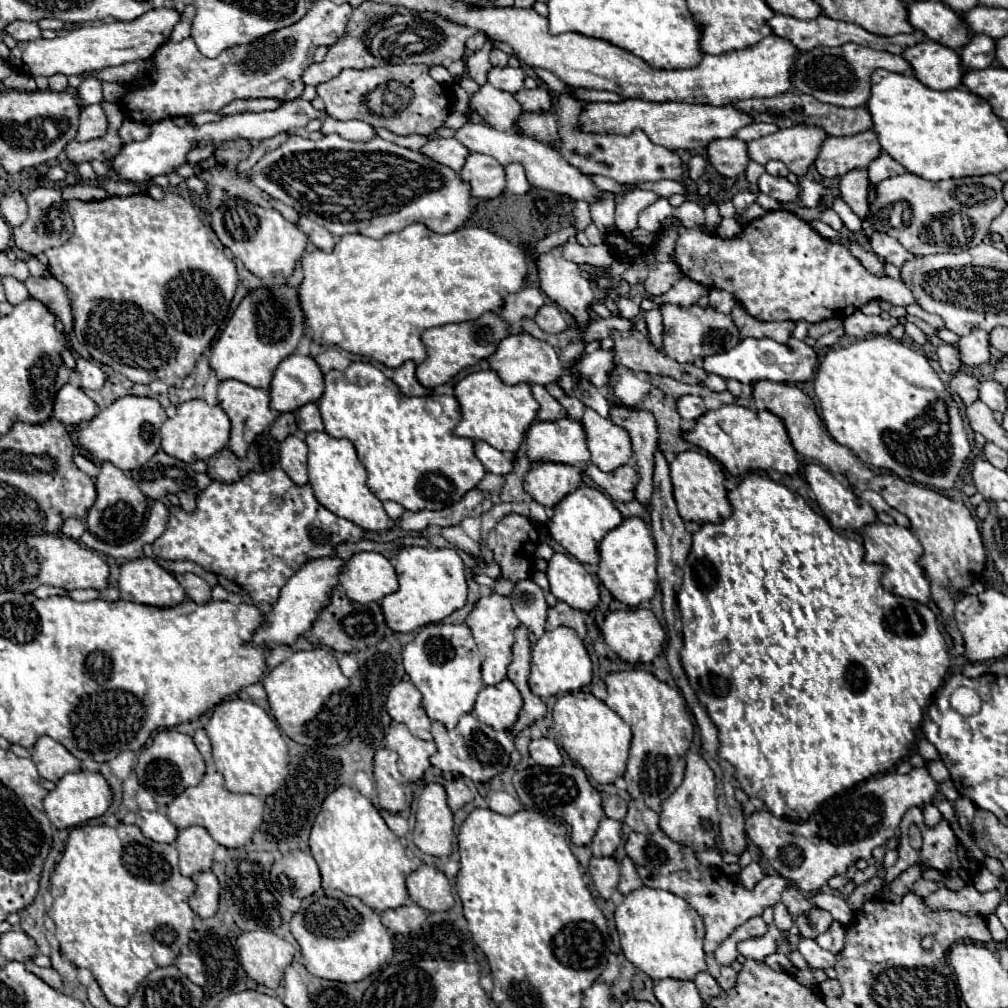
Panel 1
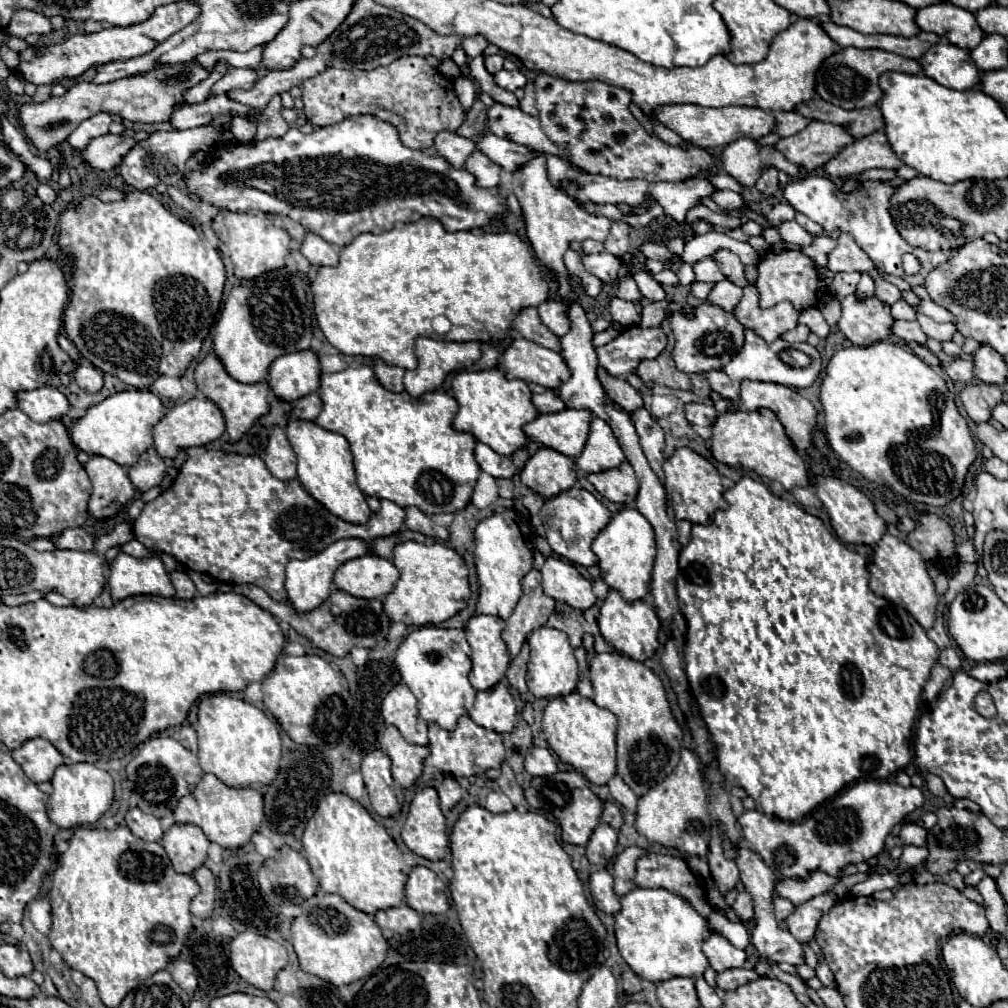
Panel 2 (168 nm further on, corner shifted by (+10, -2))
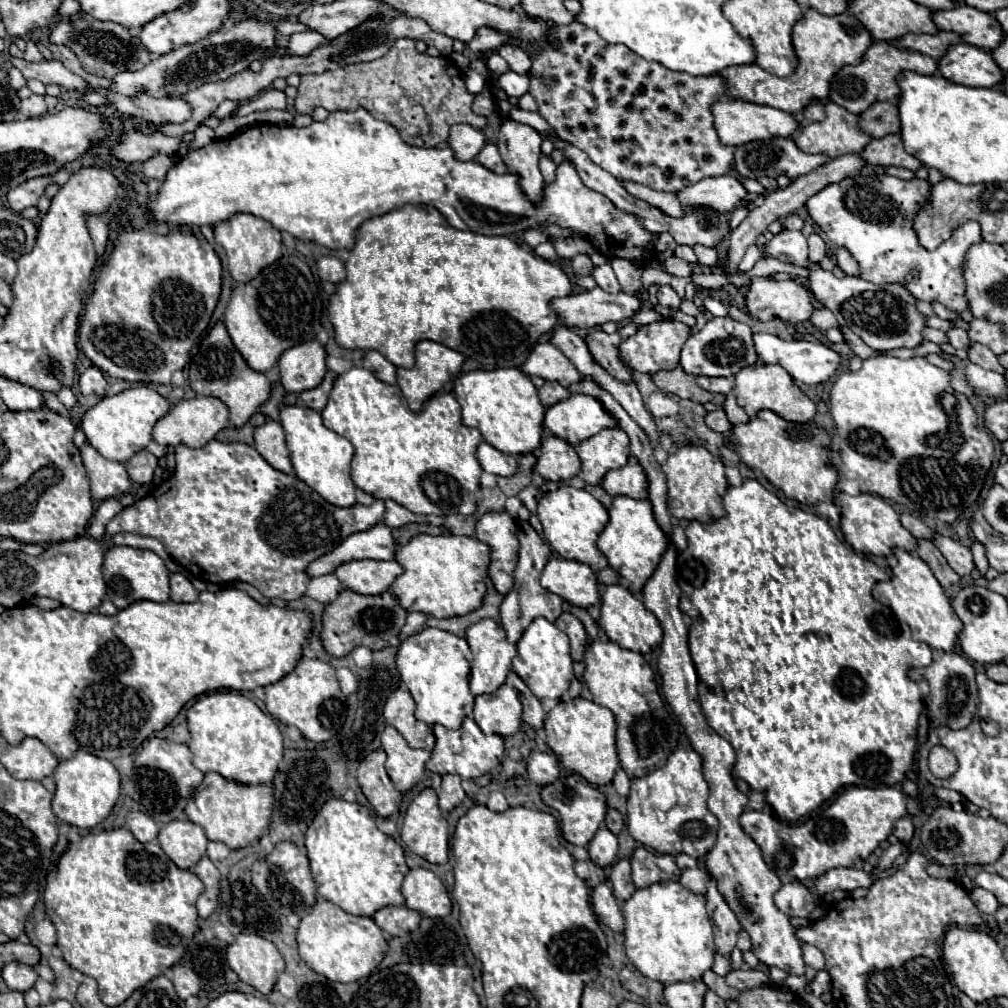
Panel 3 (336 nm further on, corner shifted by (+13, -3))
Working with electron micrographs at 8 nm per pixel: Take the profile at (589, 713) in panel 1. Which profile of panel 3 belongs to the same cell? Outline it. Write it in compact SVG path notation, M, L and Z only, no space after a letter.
M576 697L570 701L560 701L544 719L546 743L556 753L560 763L582 775L588 783L602 787L608 785L620 767L616 753L616 723L610 709L596 705L594 701Z

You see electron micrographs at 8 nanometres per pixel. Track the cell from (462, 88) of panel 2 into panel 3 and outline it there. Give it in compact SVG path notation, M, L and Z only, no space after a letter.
M468 69L466 71L466 77L464 77L464 81L466 81L466 87L468 87L468 91L470 93L480 93L482 91L482 87L484 87L484 83L486 83L486 79L478 73L478 71L474 71L474 69Z

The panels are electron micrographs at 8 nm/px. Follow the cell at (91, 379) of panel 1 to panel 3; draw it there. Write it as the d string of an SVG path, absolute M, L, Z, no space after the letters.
M92 365L84 373L80 373L80 391L84 395L96 395L96 397L106 395L106 377L98 367Z

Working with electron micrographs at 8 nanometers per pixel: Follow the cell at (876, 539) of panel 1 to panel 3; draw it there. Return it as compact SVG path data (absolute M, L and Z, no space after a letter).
M894 551L898 565L892 567L890 583L876 583L874 585L874 599L882 605L888 605L898 619L904 619L912 629L916 641L930 645L936 651L954 651L958 635L962 633L962 621L954 613L950 605L950 597L934 577L932 569L914 553L908 551Z

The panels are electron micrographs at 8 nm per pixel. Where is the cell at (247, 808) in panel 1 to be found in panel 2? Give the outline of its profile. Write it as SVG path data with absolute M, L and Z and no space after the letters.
M205 774L191 794L183 796L173 810L177 824L195 824L205 836L223 848L241 848L263 820L263 796L253 788L227 788L217 776Z

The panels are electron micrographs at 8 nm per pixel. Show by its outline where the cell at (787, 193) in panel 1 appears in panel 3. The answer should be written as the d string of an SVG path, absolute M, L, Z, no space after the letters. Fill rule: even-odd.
M860 175L856 179L844 179L840 183L832 183L822 189L818 195L806 201L806 209L816 225L826 233L828 241L844 247L856 259L860 267L860 277L872 283L896 283L904 281L908 273L918 271L918 279L910 283L910 293L928 303L942 303L952 311L966 311L966 285L964 285L964 259L966 251L982 243L980 223L966 221L960 225L952 237L942 243L938 249L928 251L918 243L918 235L914 231L916 213L930 203L932 183L922 179L902 181L898 177L884 177L890 181L882 181L880 175ZM888 197L888 207L886 207ZM888 213L888 221L886 221Z

